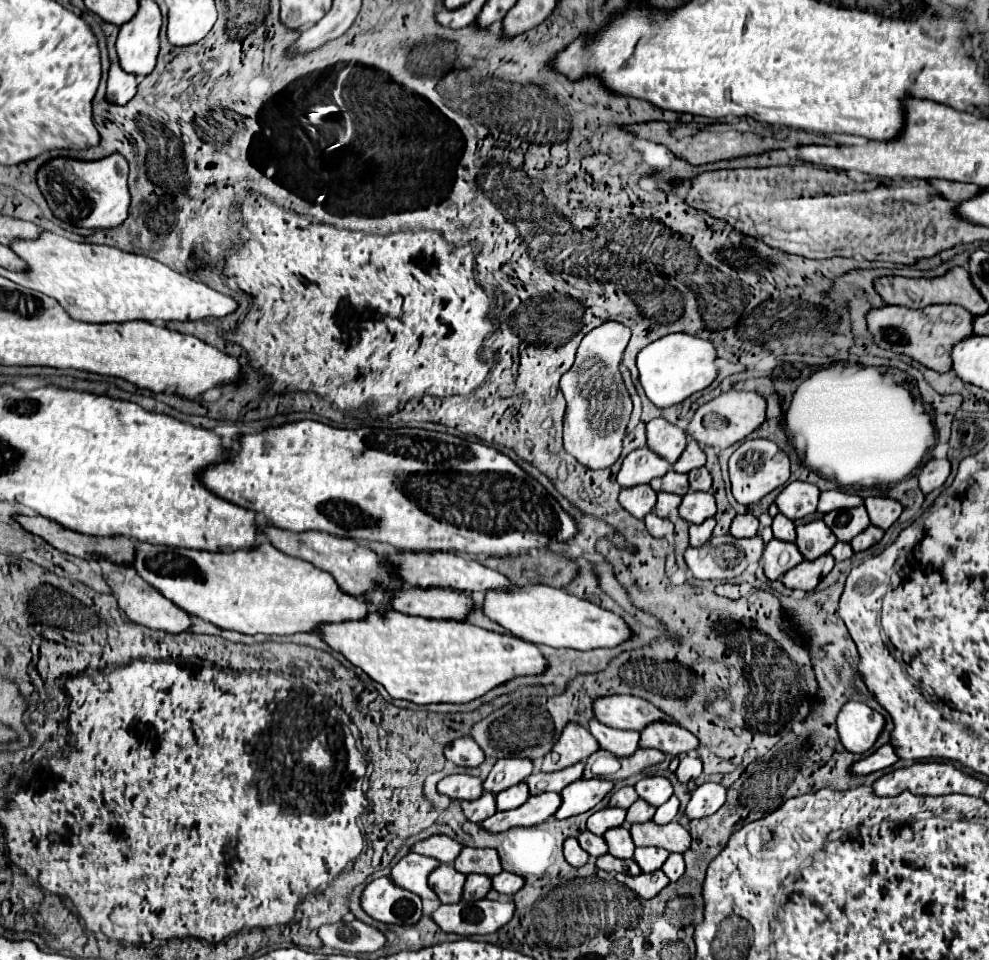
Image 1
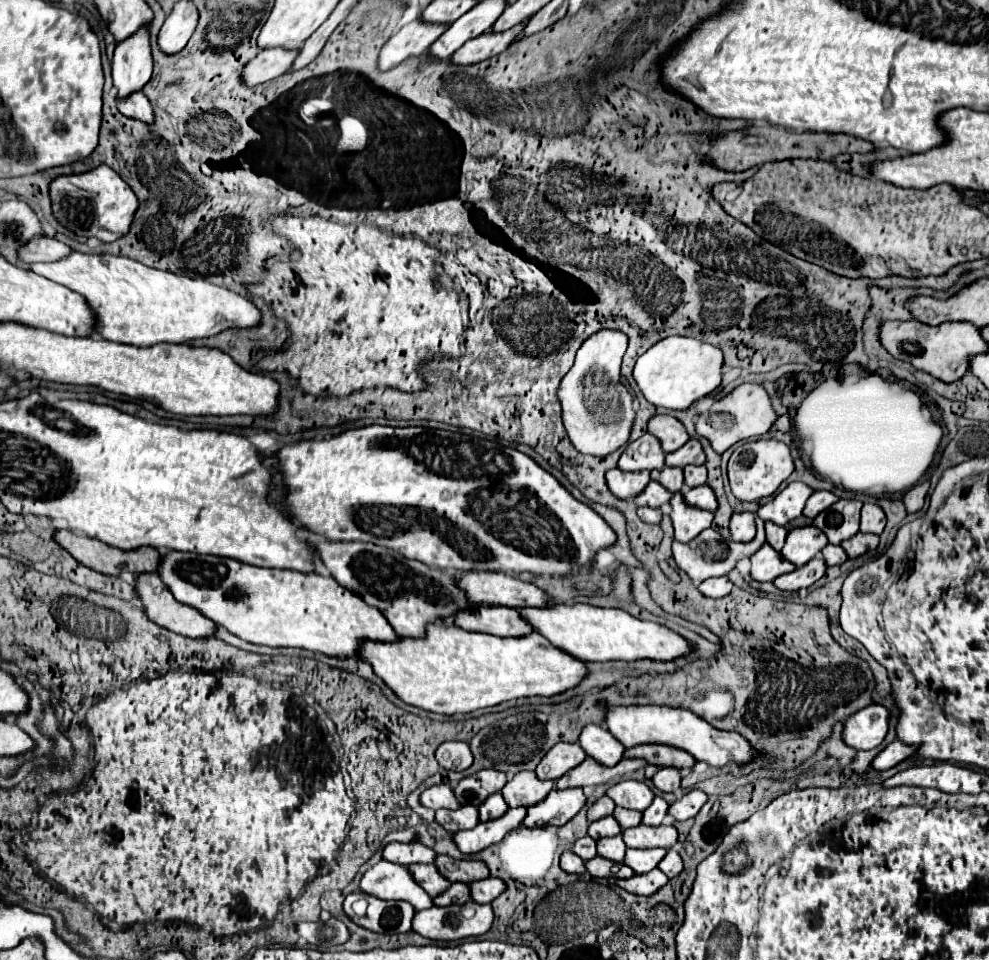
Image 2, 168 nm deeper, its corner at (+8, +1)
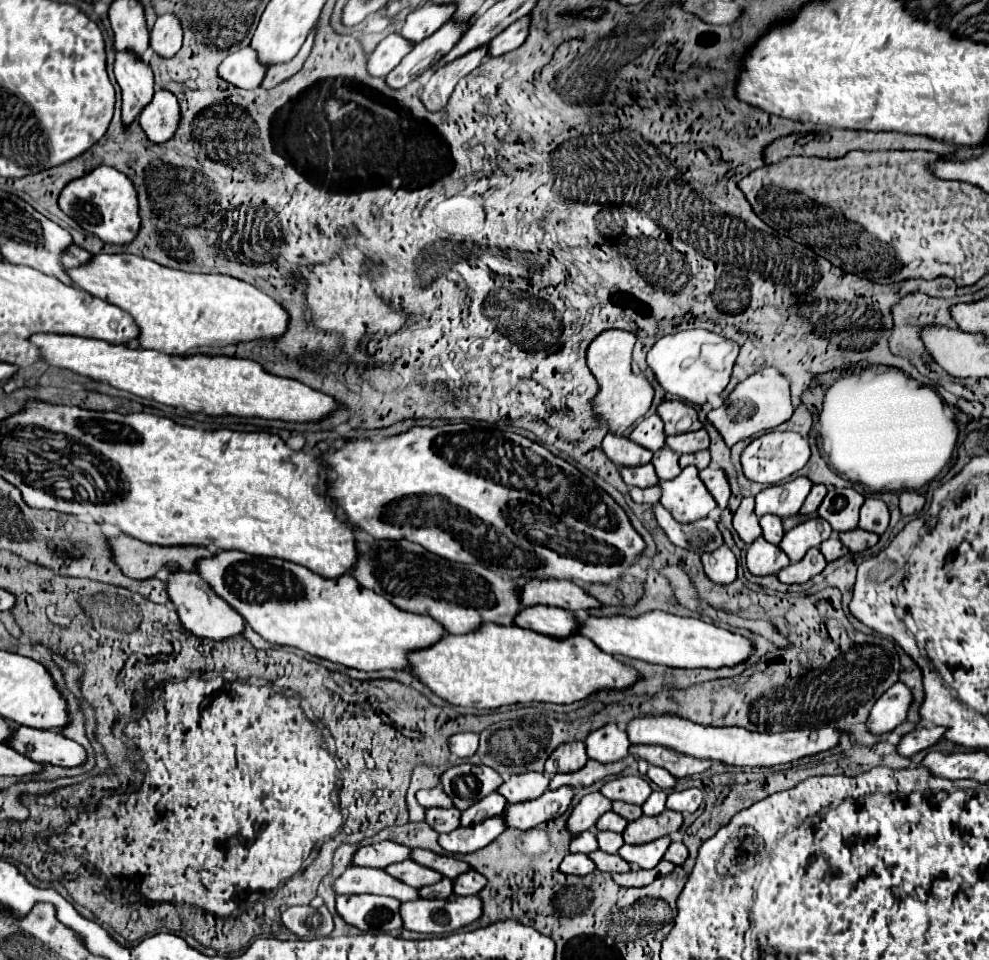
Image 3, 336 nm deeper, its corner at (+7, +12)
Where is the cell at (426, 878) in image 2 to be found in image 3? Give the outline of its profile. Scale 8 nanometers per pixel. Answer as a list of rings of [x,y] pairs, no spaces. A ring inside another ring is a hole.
[[[405,859],[401,863],[393,863],[393,865],[385,867],[385,871],[391,877],[397,877],[401,883],[405,883],[409,887],[415,887],[415,889],[421,889],[425,885],[433,885],[435,881],[443,879],[441,873],[437,873],[433,869],[427,869],[423,865],[417,865],[411,859]]]

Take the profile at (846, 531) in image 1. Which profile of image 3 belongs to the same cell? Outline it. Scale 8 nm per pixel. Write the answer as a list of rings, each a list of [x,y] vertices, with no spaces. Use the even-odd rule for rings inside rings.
[[[853,487],[833,489],[823,499],[817,513],[833,527],[835,533],[851,531],[857,527],[859,509],[861,509],[863,501],[865,501],[865,497],[859,491],[855,491]]]

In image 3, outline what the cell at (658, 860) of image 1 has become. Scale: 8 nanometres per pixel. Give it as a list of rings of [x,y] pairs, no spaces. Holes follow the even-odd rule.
[[[661,837],[661,839],[655,839],[655,841],[651,841],[651,843],[643,843],[643,845],[623,845],[623,847],[619,849],[619,855],[621,855],[631,867],[653,869],[653,867],[663,859],[669,843],[671,843],[669,837]]]

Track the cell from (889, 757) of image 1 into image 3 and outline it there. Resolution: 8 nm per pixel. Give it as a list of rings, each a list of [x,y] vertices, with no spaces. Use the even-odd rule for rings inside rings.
[[[921,727],[921,729],[915,729],[911,733],[907,733],[901,743],[899,743],[899,753],[905,755],[905,757],[911,757],[935,743],[941,741],[945,733],[945,727],[935,727],[935,729],[927,729],[927,727]]]

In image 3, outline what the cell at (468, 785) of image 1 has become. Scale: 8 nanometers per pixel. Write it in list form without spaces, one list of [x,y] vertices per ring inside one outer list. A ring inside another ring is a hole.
[[[439,787],[435,789],[421,789],[417,793],[417,801],[421,807],[429,809],[429,807],[443,807],[443,809],[449,809],[453,803],[449,801],[449,797],[445,797],[445,793],[441,793]]]

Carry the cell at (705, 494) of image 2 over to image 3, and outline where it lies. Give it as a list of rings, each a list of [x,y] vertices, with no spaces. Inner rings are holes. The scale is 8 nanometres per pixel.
[[[707,467],[707,469],[699,471],[699,477],[705,483],[705,487],[709,489],[709,493],[713,495],[713,499],[717,501],[719,509],[725,509],[729,503],[729,497],[731,497],[731,487],[729,487],[725,471]]]

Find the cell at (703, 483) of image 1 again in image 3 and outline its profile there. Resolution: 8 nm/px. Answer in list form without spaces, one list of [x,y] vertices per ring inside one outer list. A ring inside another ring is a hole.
[[[697,451],[697,453],[691,453],[691,455],[681,455],[679,465],[681,467],[695,465],[697,469],[705,469],[709,465],[709,451]]]

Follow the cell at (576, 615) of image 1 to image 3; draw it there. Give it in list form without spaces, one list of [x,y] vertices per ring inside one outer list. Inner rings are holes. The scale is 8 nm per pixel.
[[[649,611],[637,619],[631,617],[589,617],[581,621],[581,635],[593,639],[593,643],[605,653],[625,655],[647,663],[683,667],[683,669],[721,669],[745,663],[753,653],[755,645],[749,637],[731,633],[713,623],[695,617],[677,617],[663,611]]]

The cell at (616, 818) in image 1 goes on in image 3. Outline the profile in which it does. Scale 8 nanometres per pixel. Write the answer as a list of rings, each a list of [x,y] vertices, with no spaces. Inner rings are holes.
[[[607,811],[595,825],[597,831],[615,831],[615,833],[623,833],[627,827],[627,821],[623,817],[617,817],[617,813]]]

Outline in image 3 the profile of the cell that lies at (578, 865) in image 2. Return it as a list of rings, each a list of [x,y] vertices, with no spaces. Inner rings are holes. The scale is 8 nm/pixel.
[[[569,853],[569,855],[565,855],[565,859],[561,861],[559,871],[565,873],[565,875],[579,875],[579,877],[585,877],[585,875],[589,875],[589,873],[595,871],[595,865],[593,865],[593,861],[591,861],[587,855]]]

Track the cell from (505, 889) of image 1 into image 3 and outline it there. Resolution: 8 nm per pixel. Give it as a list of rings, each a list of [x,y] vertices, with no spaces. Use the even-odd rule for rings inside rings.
[[[473,869],[467,873],[461,873],[461,877],[457,877],[453,881],[453,893],[455,895],[477,895],[481,887],[485,887],[485,877],[481,877]]]

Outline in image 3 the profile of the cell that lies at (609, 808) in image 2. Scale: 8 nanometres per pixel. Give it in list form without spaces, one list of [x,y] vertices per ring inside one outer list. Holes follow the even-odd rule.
[[[589,793],[573,807],[565,827],[573,835],[589,831],[591,827],[595,827],[597,819],[607,811],[611,811],[611,801],[601,793]]]

